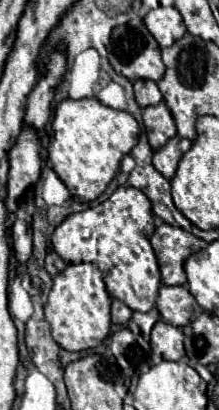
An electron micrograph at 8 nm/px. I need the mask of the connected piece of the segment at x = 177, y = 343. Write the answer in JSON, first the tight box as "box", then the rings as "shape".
{"box":[150,321,185,361],"shape":[[[157,321],[151,329],[150,345],[152,352],[167,361],[179,361],[185,355],[183,331],[165,321]]]}

